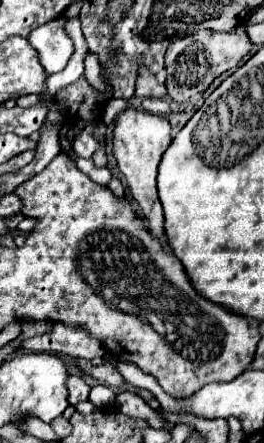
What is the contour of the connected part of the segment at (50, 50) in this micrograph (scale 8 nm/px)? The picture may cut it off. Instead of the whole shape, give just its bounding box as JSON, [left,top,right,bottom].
[27,17,73,75]

